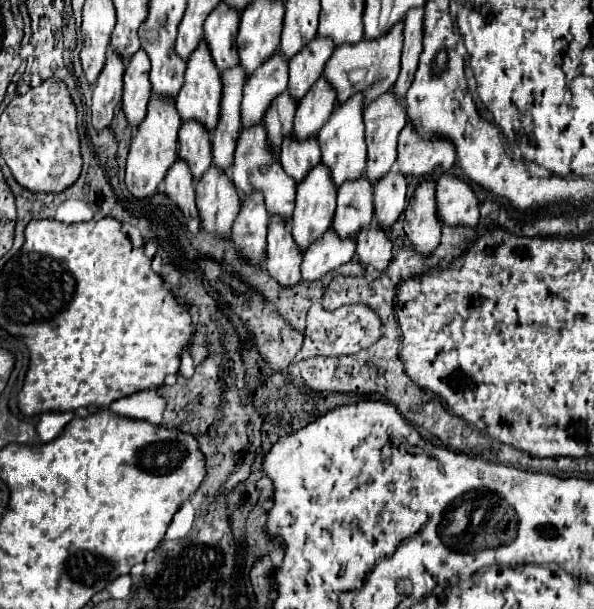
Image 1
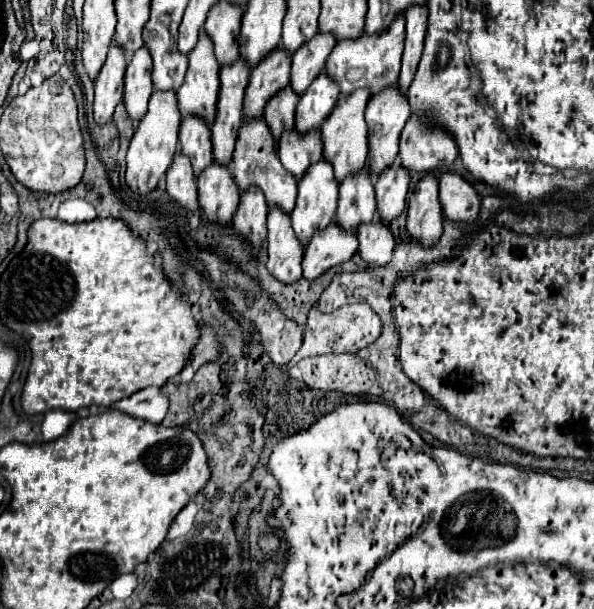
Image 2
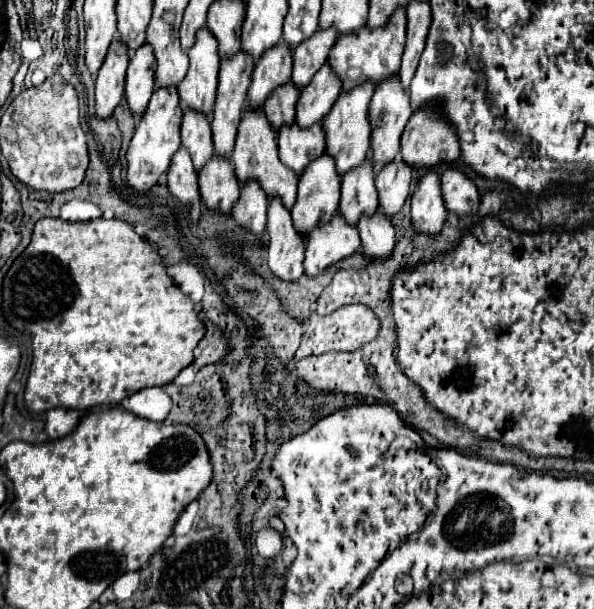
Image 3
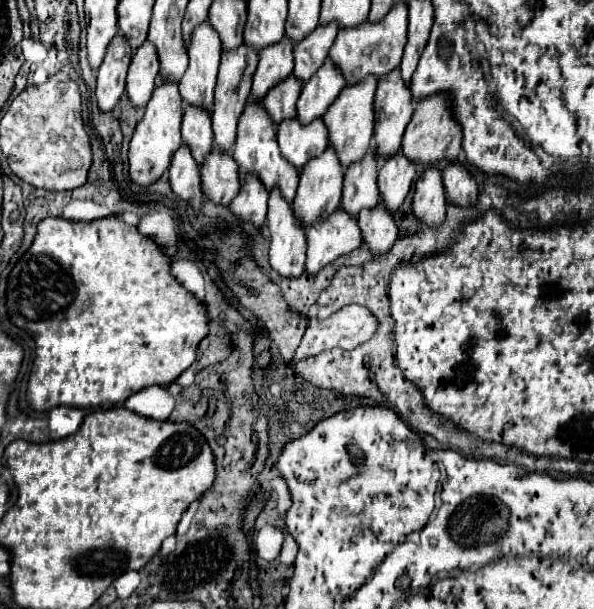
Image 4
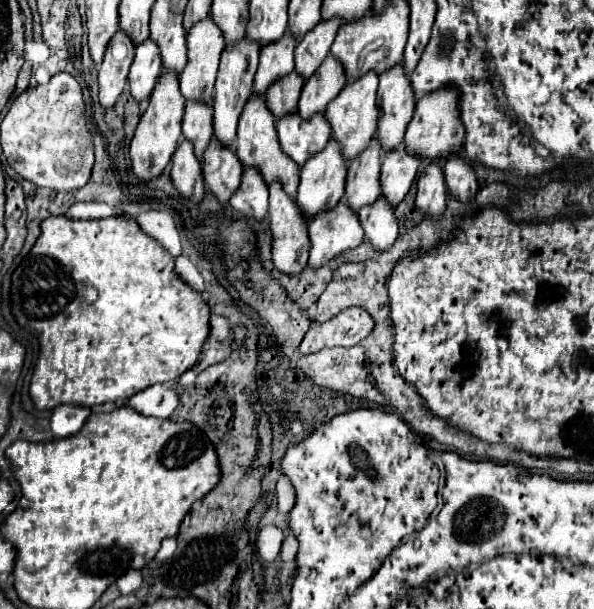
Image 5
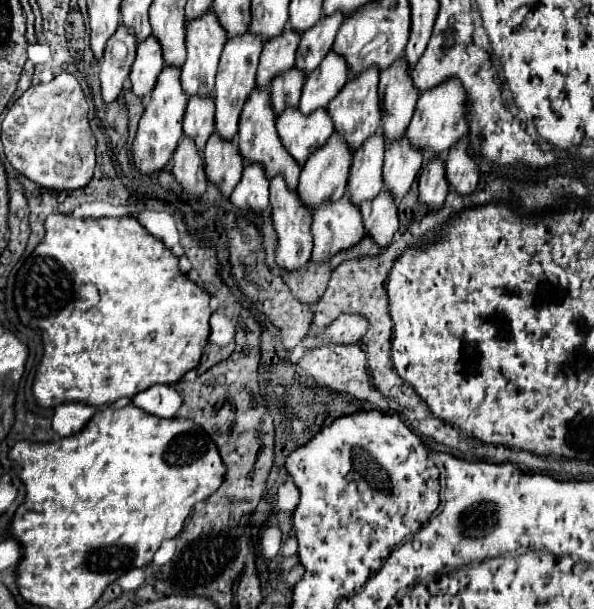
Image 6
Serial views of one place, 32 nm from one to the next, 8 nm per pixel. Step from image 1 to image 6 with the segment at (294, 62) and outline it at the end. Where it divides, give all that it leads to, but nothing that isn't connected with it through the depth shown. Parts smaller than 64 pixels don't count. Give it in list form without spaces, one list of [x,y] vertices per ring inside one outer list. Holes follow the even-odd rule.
[[[336,12],[336,16],[322,16],[316,26],[302,34],[300,46],[296,50],[296,68],[306,76],[312,74],[324,56],[330,52],[334,44],[334,36],[342,24],[344,16]]]

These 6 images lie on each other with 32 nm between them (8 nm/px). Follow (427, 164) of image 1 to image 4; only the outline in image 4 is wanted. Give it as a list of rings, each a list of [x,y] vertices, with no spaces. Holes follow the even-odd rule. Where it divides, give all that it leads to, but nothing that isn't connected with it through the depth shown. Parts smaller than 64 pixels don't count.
[[[432,96],[416,106],[412,120],[406,126],[404,138],[402,138],[402,154],[408,156],[412,162],[434,166],[440,160],[458,160],[460,156],[460,126],[452,120],[450,102],[446,96]]]

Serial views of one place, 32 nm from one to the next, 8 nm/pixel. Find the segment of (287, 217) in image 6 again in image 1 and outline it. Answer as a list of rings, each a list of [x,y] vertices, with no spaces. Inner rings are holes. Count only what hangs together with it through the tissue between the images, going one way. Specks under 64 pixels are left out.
[[[270,216],[268,222],[268,250],[266,250],[266,270],[284,288],[292,288],[300,282],[300,262],[302,254],[296,248],[288,222],[280,216]]]

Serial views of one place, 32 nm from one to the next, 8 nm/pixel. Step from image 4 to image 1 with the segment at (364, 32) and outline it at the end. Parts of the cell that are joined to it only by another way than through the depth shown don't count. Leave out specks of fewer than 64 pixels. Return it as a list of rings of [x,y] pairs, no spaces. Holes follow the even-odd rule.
[[[402,22],[396,24],[392,32],[388,32],[388,36],[382,36],[380,40],[362,38],[360,44],[344,44],[336,48],[324,68],[324,78],[336,90],[336,108],[358,92],[364,96],[362,108],[372,104],[370,100],[376,100],[376,96],[388,92],[394,86],[396,76],[400,72],[400,52],[402,52]],[[352,72],[364,72],[364,86],[350,78]]]

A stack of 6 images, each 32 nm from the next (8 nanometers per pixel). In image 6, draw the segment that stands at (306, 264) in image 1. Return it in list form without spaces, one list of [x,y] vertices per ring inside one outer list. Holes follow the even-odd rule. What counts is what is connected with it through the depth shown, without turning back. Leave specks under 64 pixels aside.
[[[342,196],[334,204],[324,204],[314,212],[312,222],[312,262],[322,264],[328,262],[334,254],[352,248],[362,242],[366,236],[362,226],[362,216],[354,204],[350,204],[348,196]]]

